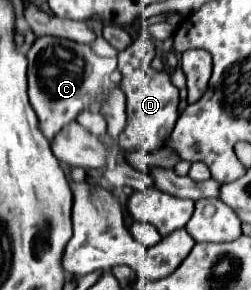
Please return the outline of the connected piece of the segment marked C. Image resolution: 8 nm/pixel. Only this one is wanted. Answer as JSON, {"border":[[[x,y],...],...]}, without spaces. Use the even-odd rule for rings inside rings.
{"border":[[[36,37],[26,53],[28,57],[28,99],[38,115],[40,131],[46,139],[52,139],[60,127],[74,121],[74,117],[88,109],[104,91],[102,83],[108,83],[108,75],[116,69],[116,59],[98,57],[88,45],[58,37]]]}

